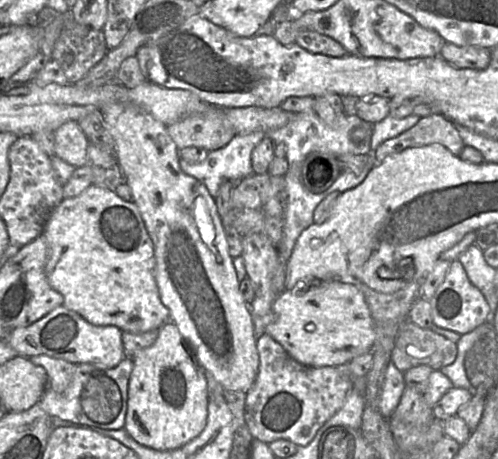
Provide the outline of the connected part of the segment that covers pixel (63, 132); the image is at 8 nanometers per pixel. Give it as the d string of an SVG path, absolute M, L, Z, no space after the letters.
M67 121L55 131L55 156L76 168L88 163L88 145L77 121Z

